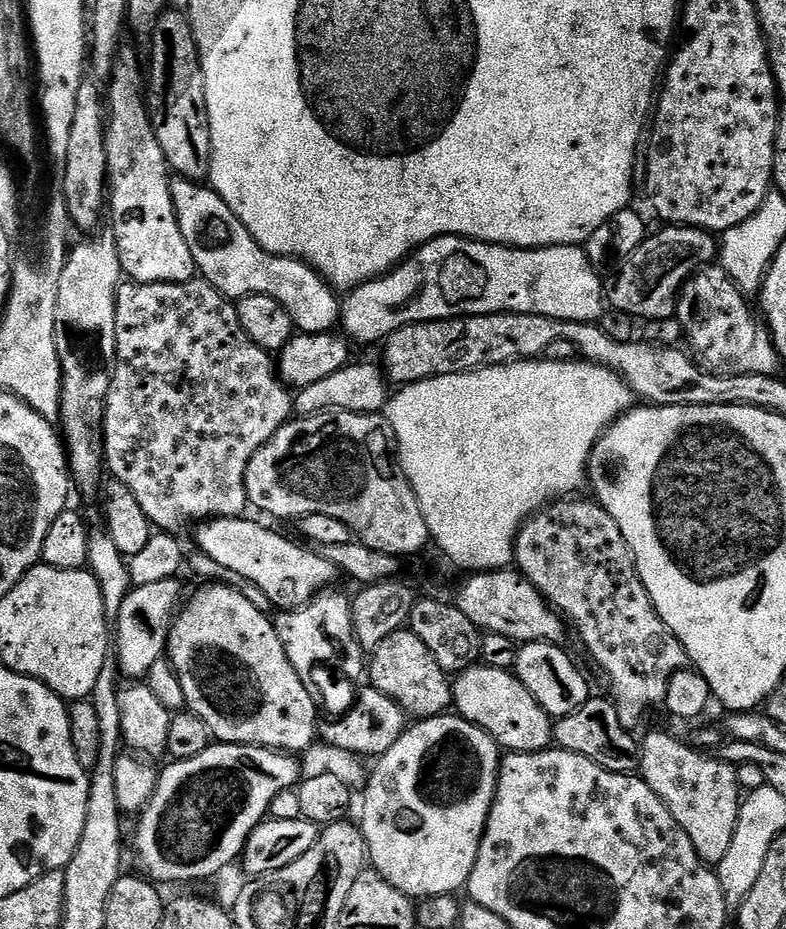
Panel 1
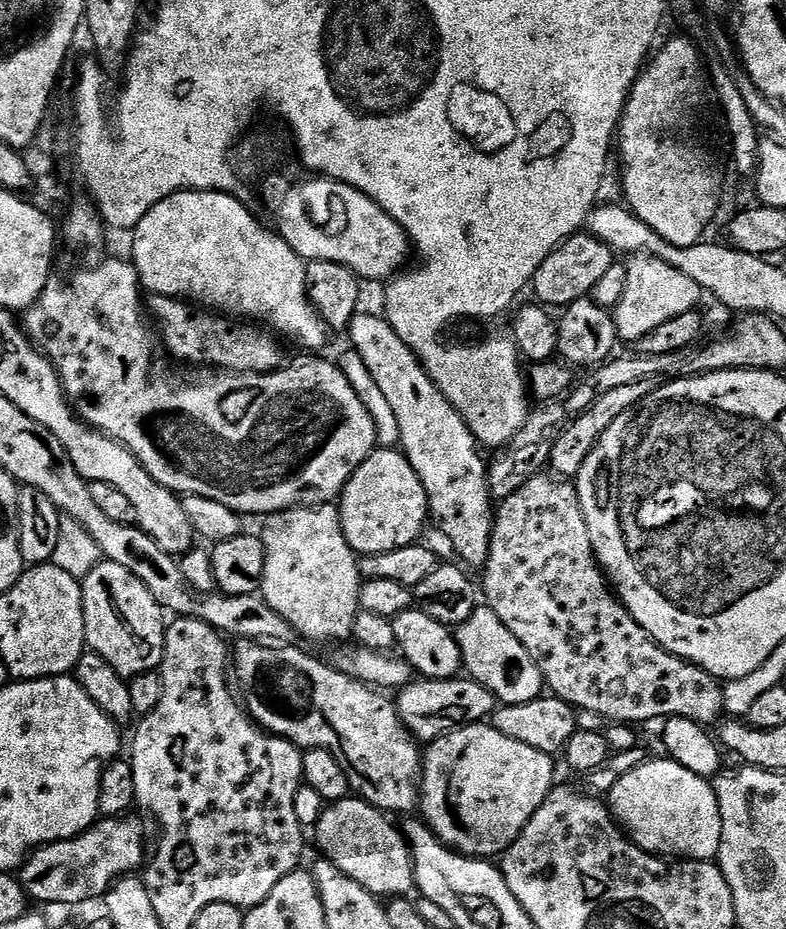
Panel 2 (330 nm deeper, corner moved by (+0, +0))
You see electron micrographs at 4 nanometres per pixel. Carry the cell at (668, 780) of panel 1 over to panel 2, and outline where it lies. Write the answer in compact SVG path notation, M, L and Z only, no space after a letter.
M541 474L530 478L530 482L526 482L526 486L514 490L514 494L510 494L510 498L499 501L494 512L490 554L488 555L488 561L482 565L482 572L484 572L482 596L487 607L492 608L494 614L498 614L498 618L502 618L506 630L513 632L518 638L518 642L522 642L522 646L526 646L526 650L530 650L534 662L542 670L544 683L551 690L551 693L571 704L572 707L581 711L588 710L597 713L607 721L616 720L615 723L618 724L635 724L634 722L646 722L656 718L664 720L670 716L685 716L691 720L697 720L699 724L712 726L712 723L715 725L725 715L724 689L721 681L696 664L691 664L689 660L682 660L680 657L675 656L673 652L665 650L646 629L638 626L638 622L620 603L601 569L599 560L596 559L596 552L592 549L590 530L586 526L586 518L582 514L582 506L580 505L575 483L564 478L557 478L552 474Z

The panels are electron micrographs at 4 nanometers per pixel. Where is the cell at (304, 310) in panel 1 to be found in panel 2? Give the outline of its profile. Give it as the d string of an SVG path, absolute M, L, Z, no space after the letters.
M361 310L348 325L346 336L347 339L352 339L351 347L362 358L362 362L366 362L370 378L378 382L378 390L382 390L386 402L390 402L390 410L394 410L400 435L399 447L410 462L410 466L414 466L426 490L431 519L440 523L445 538L452 543L453 550L461 556L459 559L465 565L482 566L488 561L492 545L494 501L492 491L488 488L488 464L480 457L482 448L475 434L470 430L470 426L466 426L462 414L458 414L458 410L448 401L446 394L442 394L442 390L438 390L438 386L428 377L428 372L420 365L414 350L410 350L410 346L406 346L402 338L398 338L394 326L390 326L387 318L383 315L371 316L367 310Z

